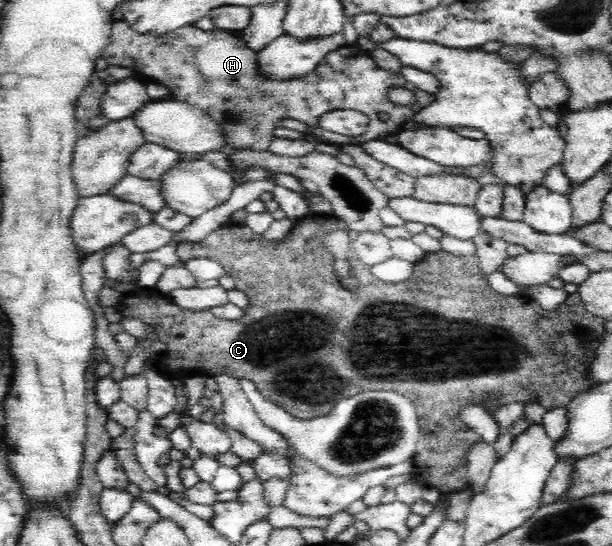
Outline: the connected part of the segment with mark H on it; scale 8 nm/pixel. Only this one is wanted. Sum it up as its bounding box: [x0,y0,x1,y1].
[100,16,439,149]

